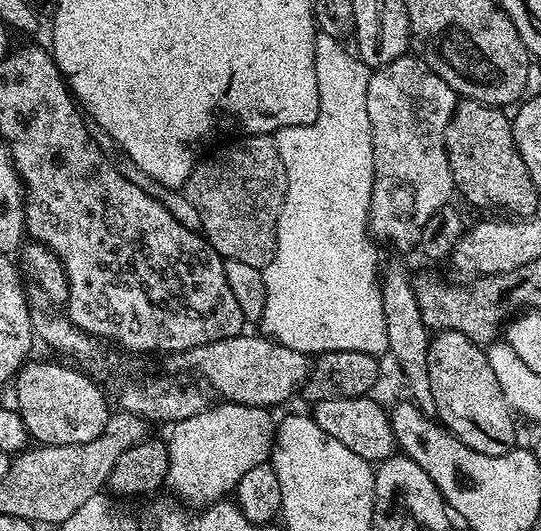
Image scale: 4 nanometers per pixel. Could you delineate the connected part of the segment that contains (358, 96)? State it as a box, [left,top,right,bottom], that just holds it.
[259,32,389,355]

